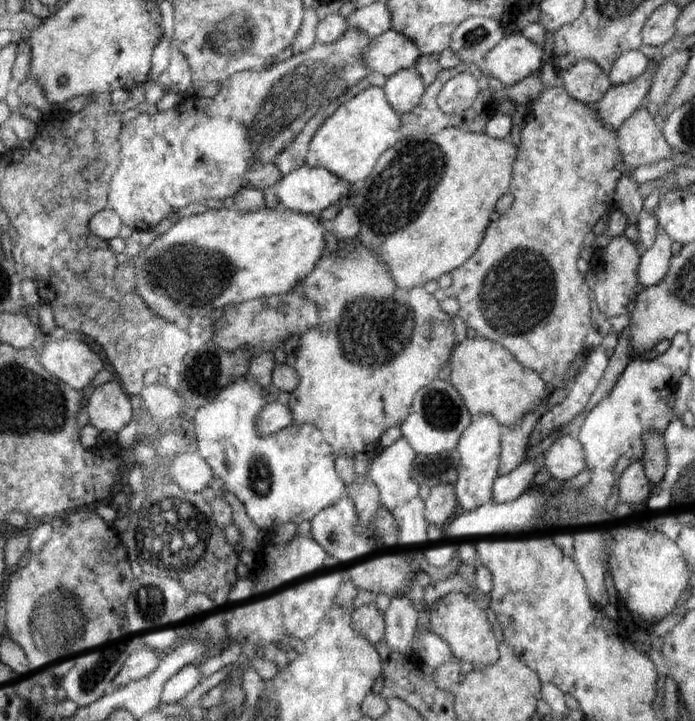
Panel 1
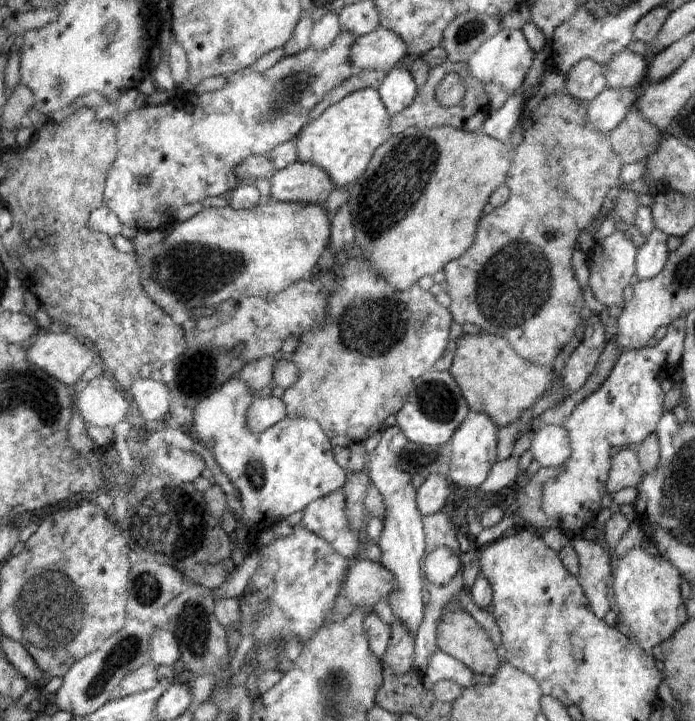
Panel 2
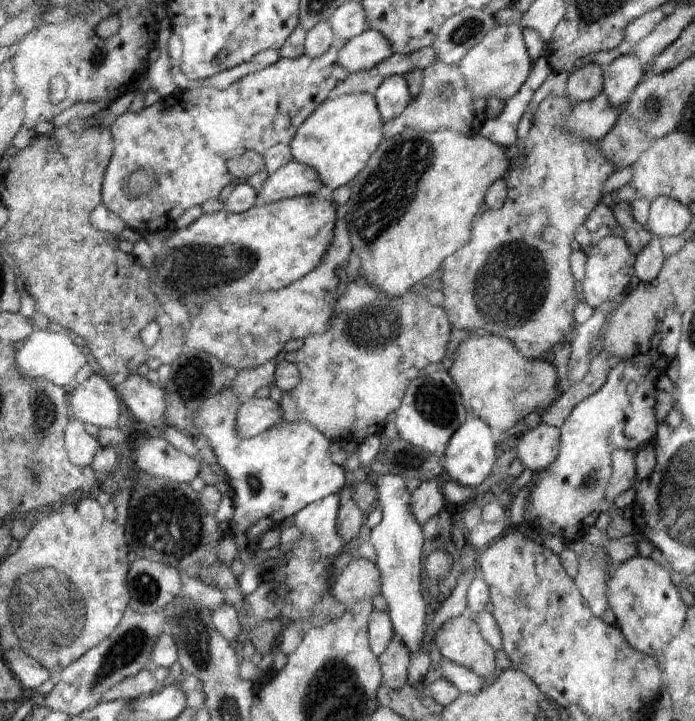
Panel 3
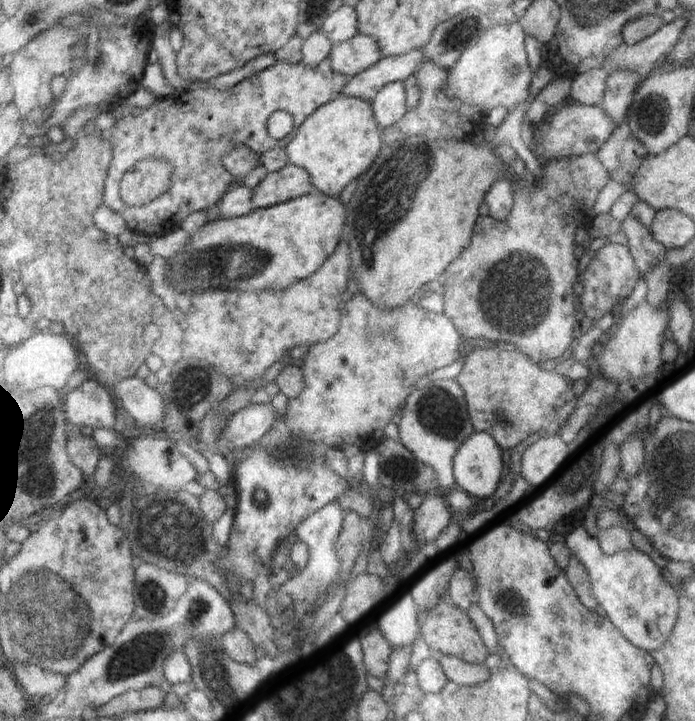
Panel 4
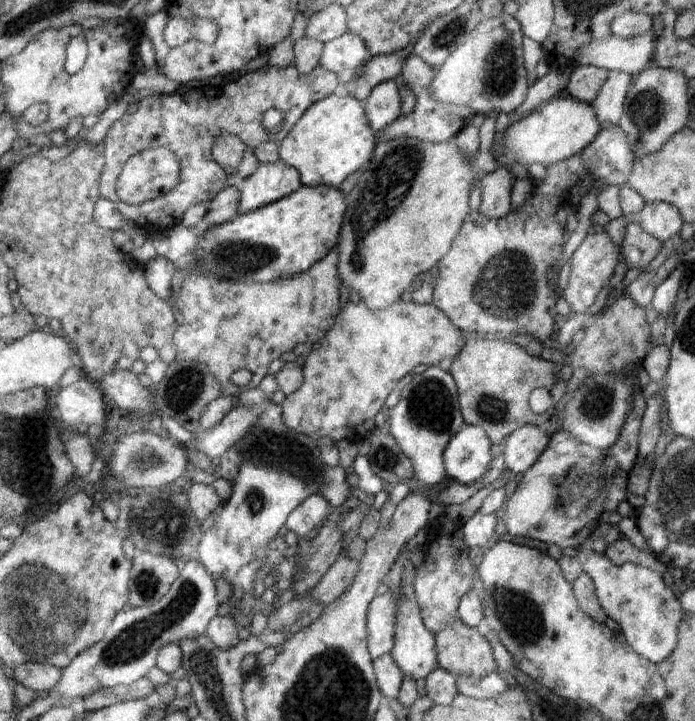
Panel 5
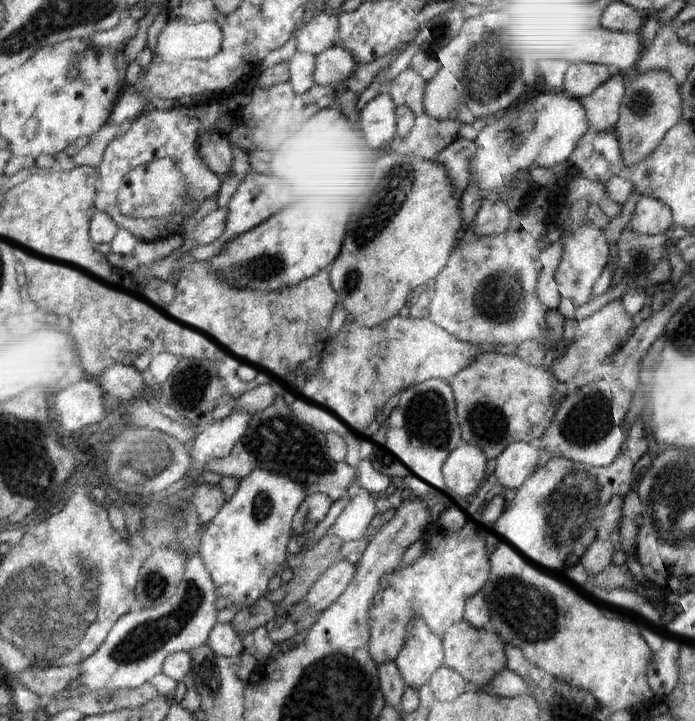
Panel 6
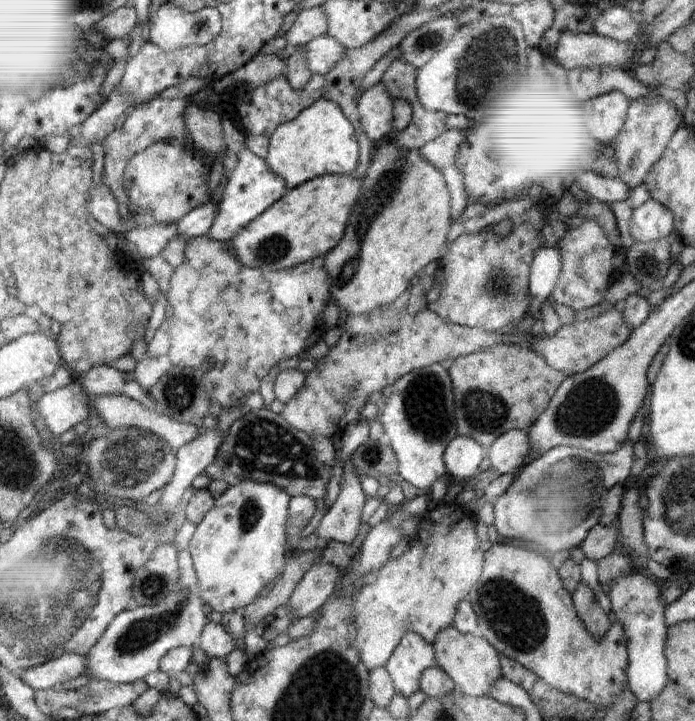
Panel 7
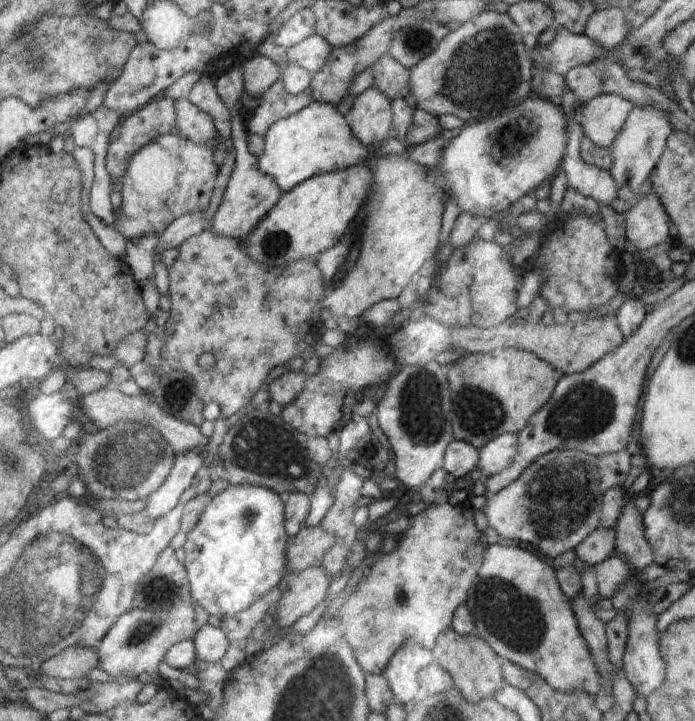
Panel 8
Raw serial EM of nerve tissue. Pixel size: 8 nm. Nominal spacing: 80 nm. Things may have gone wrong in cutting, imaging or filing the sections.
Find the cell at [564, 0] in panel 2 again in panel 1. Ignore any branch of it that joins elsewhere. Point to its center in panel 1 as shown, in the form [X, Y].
[562, 7]

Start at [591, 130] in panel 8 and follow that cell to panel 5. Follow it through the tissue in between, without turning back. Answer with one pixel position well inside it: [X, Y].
[611, 106]

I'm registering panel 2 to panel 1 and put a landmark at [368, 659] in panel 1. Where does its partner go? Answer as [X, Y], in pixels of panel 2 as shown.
[371, 672]

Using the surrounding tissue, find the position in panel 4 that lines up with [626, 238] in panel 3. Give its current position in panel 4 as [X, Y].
[634, 247]

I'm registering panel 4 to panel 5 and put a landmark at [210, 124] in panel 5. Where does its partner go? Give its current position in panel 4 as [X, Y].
[212, 127]

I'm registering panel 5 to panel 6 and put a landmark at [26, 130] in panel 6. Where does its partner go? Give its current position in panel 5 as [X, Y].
[28, 114]

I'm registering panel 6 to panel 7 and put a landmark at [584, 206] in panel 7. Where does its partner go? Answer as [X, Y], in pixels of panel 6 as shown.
[579, 203]

